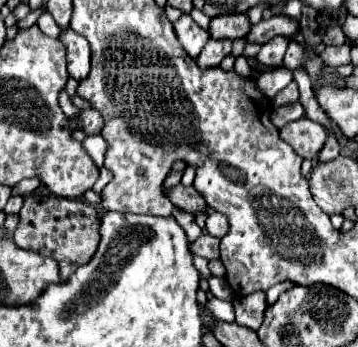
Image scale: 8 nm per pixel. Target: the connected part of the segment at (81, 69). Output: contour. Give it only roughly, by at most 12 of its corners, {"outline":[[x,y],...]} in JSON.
{"outline":[[70,26],[62,28],[68,72],[82,80],[90,72],[90,44]]}

